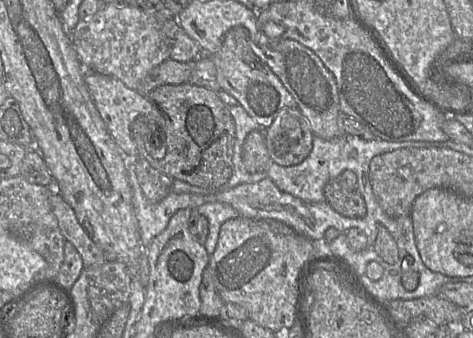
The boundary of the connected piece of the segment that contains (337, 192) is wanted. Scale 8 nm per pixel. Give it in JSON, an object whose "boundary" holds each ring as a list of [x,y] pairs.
{"boundary":[[[338,178],[330,180],[324,187],[325,202],[336,212],[350,218],[362,218],[367,208],[362,195],[342,187]]]}

